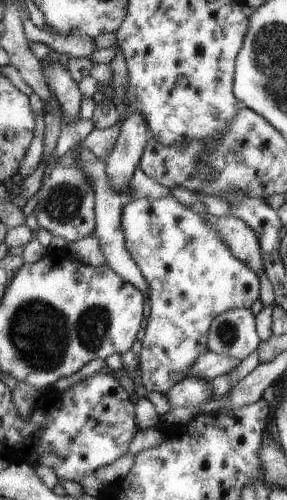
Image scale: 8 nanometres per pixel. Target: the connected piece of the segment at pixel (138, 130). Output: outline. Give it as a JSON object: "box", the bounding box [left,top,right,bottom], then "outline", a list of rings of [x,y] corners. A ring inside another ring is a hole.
{"box":[102,111,149,193],"outline":[[[139,111],[127,114],[111,152],[102,160],[114,191],[119,193],[127,185],[149,137],[144,116]]]}

